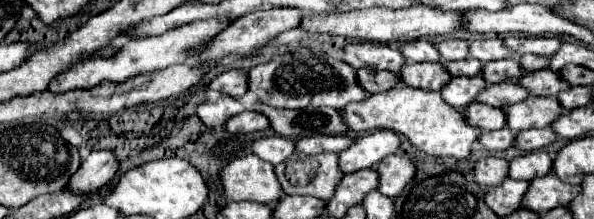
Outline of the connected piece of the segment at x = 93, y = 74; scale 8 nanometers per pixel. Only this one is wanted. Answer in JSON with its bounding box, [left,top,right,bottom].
[49,19,229,93]

